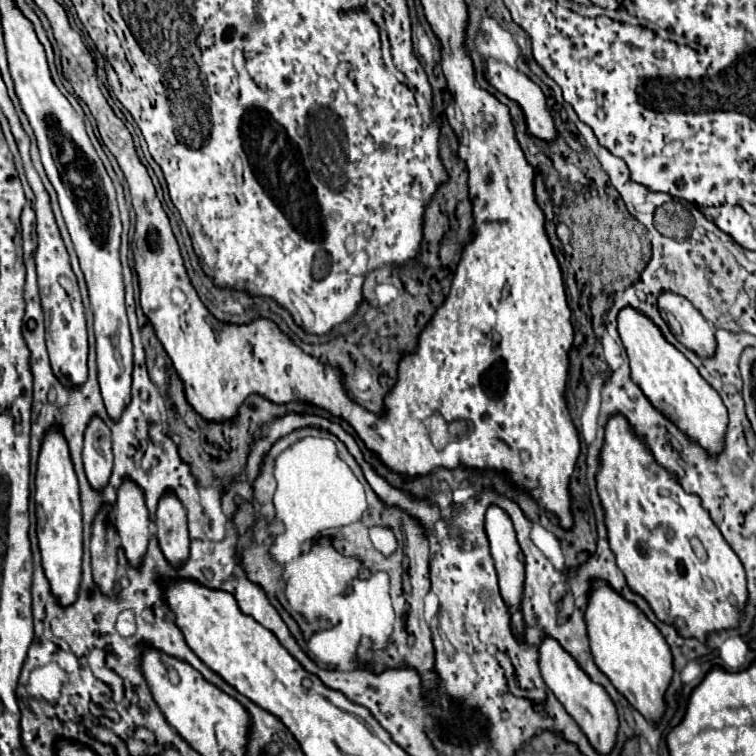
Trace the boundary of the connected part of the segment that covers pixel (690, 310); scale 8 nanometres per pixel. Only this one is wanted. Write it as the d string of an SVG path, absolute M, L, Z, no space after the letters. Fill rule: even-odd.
M661 293L659 295L659 313L669 325L671 333L687 349L699 357L715 355L715 329L703 319L703 315L681 295Z

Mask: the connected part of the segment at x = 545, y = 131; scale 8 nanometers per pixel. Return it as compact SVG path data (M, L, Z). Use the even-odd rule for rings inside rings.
M485 59L485 79L505 97L519 103L529 125L527 133L541 141L555 141L557 131L551 123L551 113L547 109L547 97L539 85L535 85L527 75L519 73L515 67L509 67L497 59Z

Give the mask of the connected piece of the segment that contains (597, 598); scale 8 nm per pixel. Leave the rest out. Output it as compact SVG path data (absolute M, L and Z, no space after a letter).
M607 583L593 585L585 619L595 665L609 677L613 687L633 709L657 725L667 711L665 691L673 679L673 655L659 629Z

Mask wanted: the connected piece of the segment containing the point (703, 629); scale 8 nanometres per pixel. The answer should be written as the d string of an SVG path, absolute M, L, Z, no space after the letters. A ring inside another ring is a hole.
M615 415L609 419L605 427L605 445L601 449L601 469L597 473L597 491L601 503L605 507L605 525L609 531L609 545L617 557L617 567L623 571L627 585L633 593L641 595L659 621L673 625L683 639L697 639L701 643L707 641L707 635L723 629L737 629L743 619L743 611L747 607L747 583L745 571L739 557L725 543L723 535L711 521L709 513L701 507L699 497L689 495L681 489L681 485L661 469L653 455L645 449L643 439L633 435L629 423L623 415ZM695 535L703 541L707 549L707 561L699 563L695 557L689 537Z

